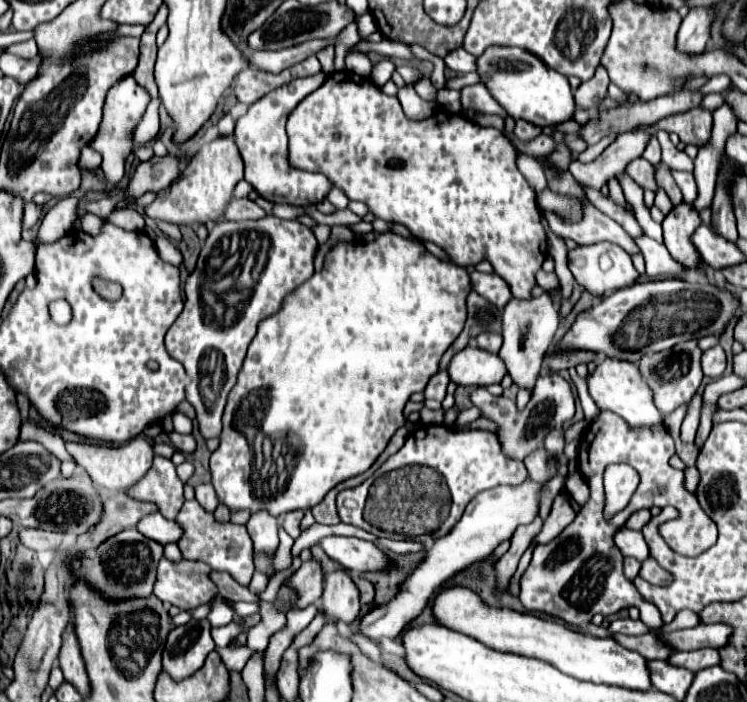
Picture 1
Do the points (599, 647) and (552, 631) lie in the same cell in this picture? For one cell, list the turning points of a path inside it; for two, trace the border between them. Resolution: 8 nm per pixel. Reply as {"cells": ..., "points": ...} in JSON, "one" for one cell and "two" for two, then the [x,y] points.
{"cells":"one","points":[[573,651]]}

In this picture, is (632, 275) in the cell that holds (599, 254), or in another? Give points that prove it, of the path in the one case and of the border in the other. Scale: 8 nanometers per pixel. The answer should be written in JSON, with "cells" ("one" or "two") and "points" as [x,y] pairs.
{"cells":"one","points":[[593,267],[605,277]]}

